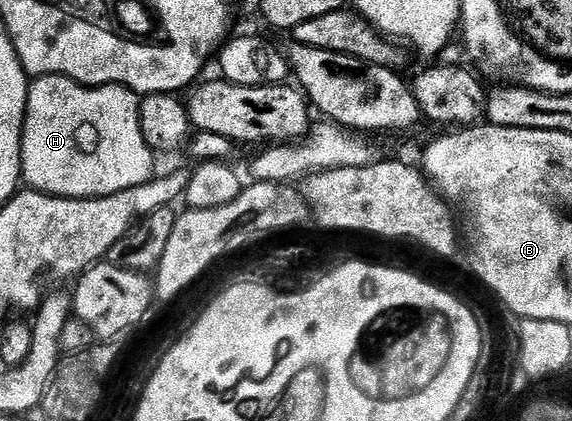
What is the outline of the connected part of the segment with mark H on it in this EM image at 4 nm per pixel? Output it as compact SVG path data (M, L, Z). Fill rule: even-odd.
M45 74L36 77L27 88L27 111L23 121L23 143L21 144L21 164L23 165L22 181L38 194L52 194L54 198L104 198L113 196L125 188L137 188L156 177L155 158L152 148L145 144L145 136L139 124L140 95L128 86L82 86L72 78L60 74Z

